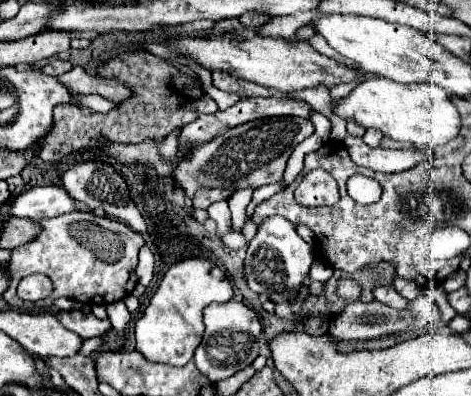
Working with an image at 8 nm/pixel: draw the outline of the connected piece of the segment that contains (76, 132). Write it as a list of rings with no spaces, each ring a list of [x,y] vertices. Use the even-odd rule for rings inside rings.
[[[133,51],[117,55],[99,67],[99,75],[125,81],[137,95],[123,101],[117,109],[109,113],[83,115],[75,105],[55,107],[53,131],[39,147],[39,157],[45,163],[57,163],[65,159],[69,153],[85,149],[97,137],[107,137],[113,143],[141,143],[149,139],[161,141],[175,127],[195,121],[197,115],[217,111],[217,103],[203,91],[201,83],[195,81],[193,75],[183,73],[173,63],[167,63],[165,59],[149,51]]]

